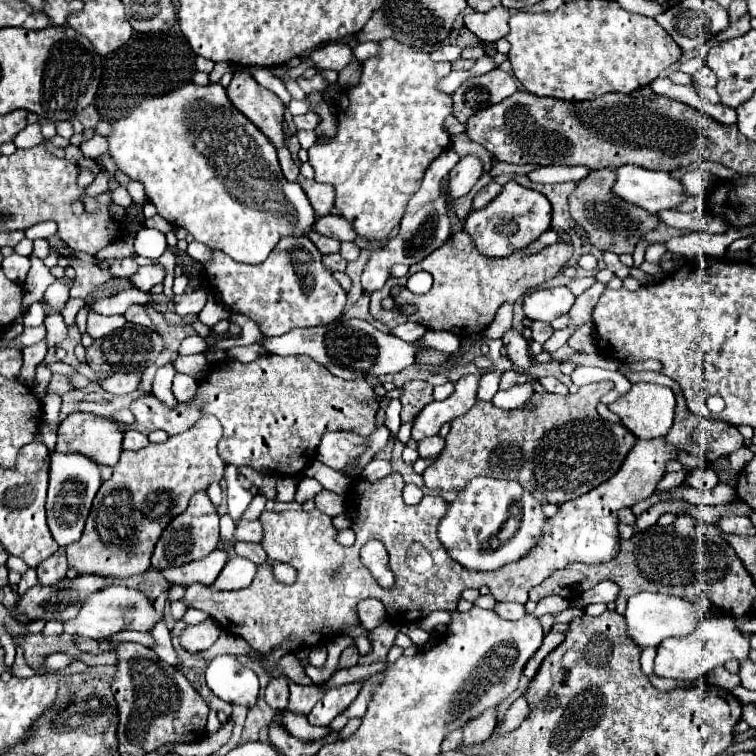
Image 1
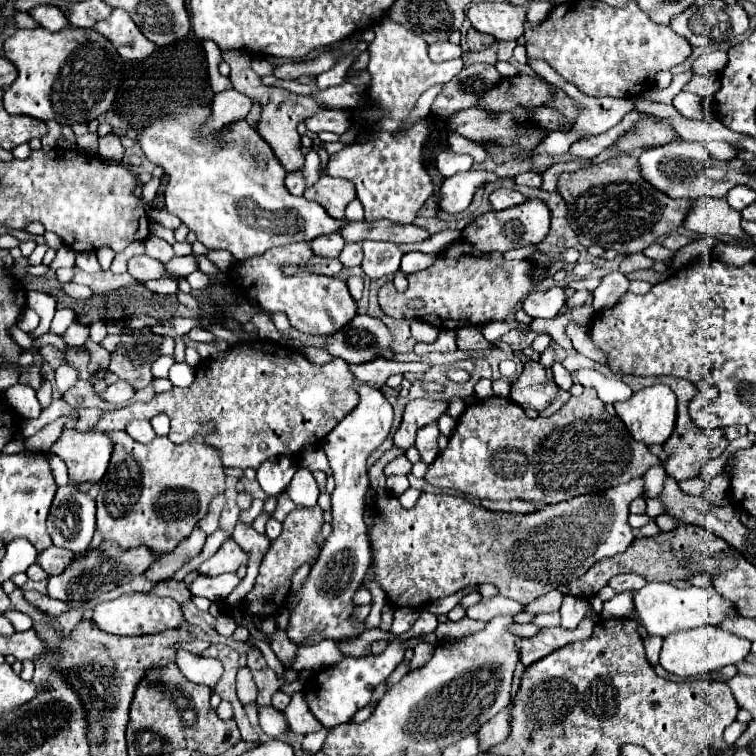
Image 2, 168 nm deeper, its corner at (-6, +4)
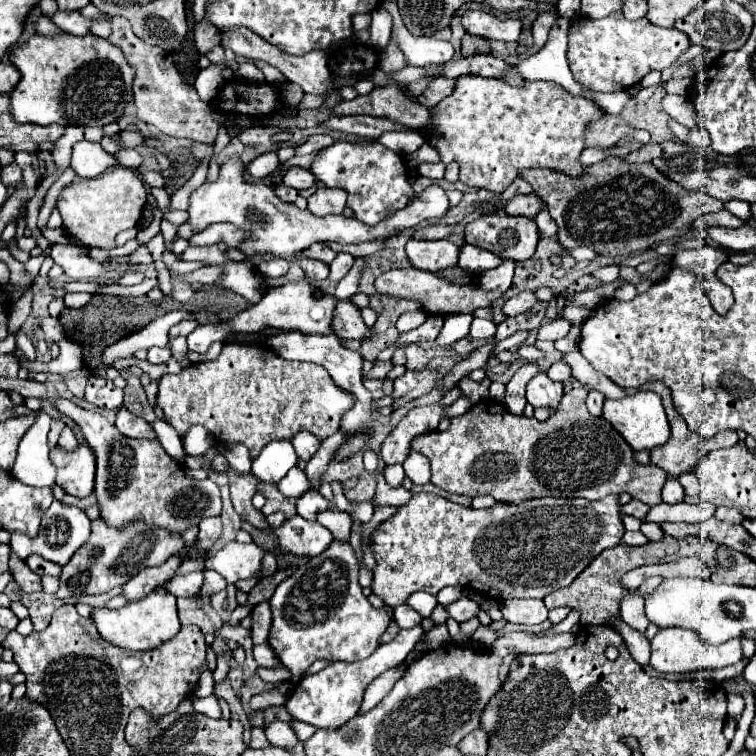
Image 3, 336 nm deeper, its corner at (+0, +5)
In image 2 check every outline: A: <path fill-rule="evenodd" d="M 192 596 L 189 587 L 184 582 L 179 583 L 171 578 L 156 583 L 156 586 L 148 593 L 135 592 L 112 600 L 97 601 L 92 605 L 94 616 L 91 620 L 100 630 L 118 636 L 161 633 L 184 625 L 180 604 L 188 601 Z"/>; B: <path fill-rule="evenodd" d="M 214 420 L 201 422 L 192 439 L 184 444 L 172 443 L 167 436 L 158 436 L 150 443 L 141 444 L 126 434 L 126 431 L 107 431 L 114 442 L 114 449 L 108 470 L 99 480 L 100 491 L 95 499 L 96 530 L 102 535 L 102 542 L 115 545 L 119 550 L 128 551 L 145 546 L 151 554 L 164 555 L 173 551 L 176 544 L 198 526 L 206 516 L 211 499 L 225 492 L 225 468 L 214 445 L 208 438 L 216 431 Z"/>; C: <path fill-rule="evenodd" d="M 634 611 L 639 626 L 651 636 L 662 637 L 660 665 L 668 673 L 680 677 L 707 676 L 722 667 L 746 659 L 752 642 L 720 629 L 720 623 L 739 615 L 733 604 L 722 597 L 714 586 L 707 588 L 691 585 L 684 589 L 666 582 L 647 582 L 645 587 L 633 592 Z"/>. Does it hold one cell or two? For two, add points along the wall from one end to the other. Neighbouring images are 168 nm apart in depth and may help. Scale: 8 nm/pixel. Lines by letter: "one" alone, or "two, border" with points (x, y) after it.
A: two, border (149, 591), (151, 594), (173, 598), (179, 604)
B: one
C: two, border (719, 626), (708, 624), (686, 630), (677, 630), (663, 638)

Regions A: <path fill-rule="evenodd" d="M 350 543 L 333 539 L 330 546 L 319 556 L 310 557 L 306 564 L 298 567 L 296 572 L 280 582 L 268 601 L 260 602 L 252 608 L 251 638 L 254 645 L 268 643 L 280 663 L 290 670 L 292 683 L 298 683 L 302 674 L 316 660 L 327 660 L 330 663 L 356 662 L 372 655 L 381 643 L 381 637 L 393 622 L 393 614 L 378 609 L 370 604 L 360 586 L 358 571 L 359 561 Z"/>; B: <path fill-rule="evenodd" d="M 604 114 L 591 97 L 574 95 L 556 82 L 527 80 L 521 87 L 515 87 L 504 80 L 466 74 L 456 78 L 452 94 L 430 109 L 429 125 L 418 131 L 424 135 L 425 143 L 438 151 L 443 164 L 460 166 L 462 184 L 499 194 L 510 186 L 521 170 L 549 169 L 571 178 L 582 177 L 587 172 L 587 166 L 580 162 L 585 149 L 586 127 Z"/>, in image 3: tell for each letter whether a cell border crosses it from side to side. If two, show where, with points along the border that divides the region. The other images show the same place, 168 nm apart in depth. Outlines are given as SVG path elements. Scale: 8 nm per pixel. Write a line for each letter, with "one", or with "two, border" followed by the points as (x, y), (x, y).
A: two, border (268, 601), (271, 611), (271, 625), (267, 635), (267, 642)
B: one

